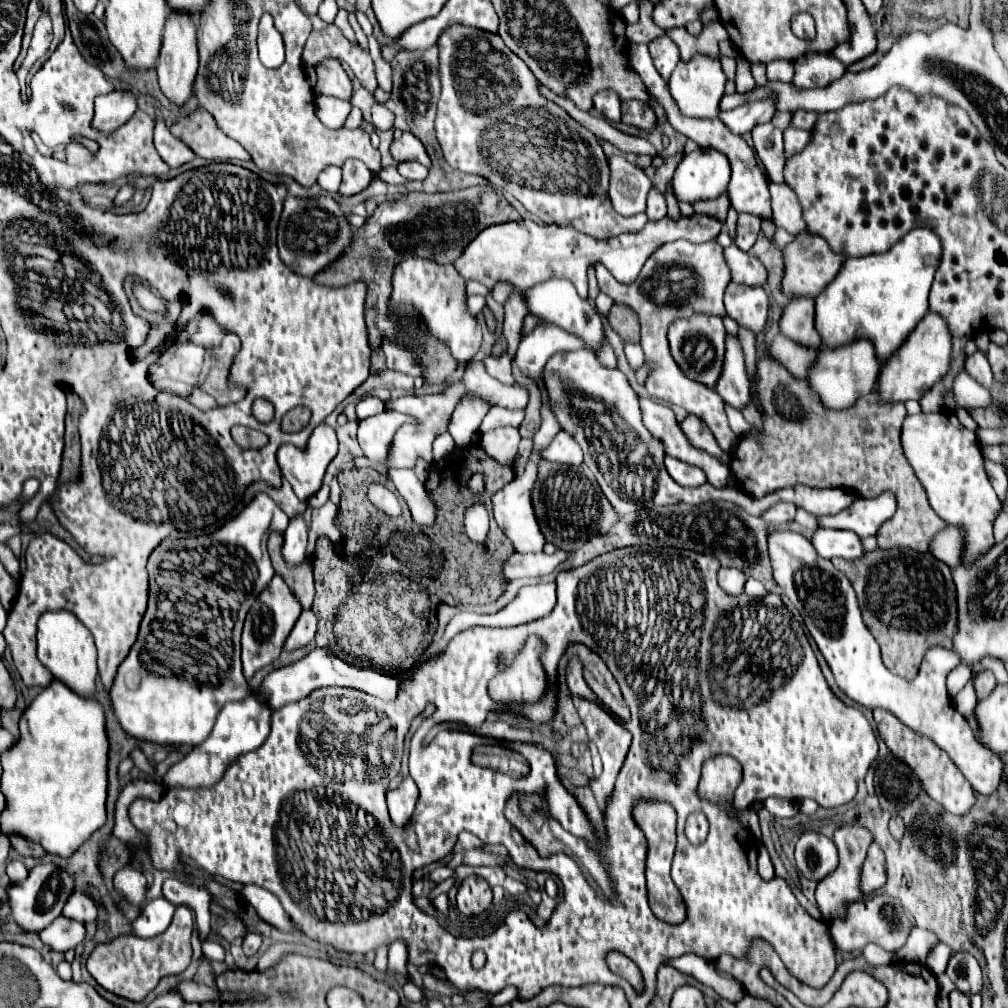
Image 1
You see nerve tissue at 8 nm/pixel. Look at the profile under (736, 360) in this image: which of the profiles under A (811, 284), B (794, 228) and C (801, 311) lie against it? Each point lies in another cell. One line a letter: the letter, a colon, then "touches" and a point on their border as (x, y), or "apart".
A: apart
B: apart
C: apart

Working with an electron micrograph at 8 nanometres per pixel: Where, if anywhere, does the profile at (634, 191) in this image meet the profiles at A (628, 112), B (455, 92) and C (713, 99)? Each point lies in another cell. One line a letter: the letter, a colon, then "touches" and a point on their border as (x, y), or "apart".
A: apart
B: touches (609, 195)
C: apart

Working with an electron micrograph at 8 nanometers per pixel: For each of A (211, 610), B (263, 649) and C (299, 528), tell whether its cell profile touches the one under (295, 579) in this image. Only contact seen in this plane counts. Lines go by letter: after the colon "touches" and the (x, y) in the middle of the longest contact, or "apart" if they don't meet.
A: touches (269, 537)
B: touches (290, 589)
C: touches (284, 560)

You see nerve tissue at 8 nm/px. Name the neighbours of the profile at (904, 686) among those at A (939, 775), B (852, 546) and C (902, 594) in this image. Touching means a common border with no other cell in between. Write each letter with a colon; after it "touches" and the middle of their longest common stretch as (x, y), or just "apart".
A: touches (932, 741)
B: touches (817, 552)
C: touches (875, 637)

